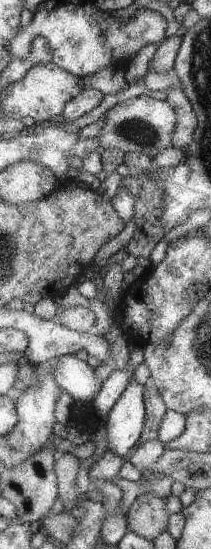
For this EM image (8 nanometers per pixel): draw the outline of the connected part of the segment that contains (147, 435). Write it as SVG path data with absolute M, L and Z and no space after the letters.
M149 383L145 390L145 425L143 425L143 433L141 433L141 439L137 441L137 445L131 449L131 453L124 458L124 461L130 461L131 456L141 447L143 441L157 439L161 418L167 409L163 397Z

